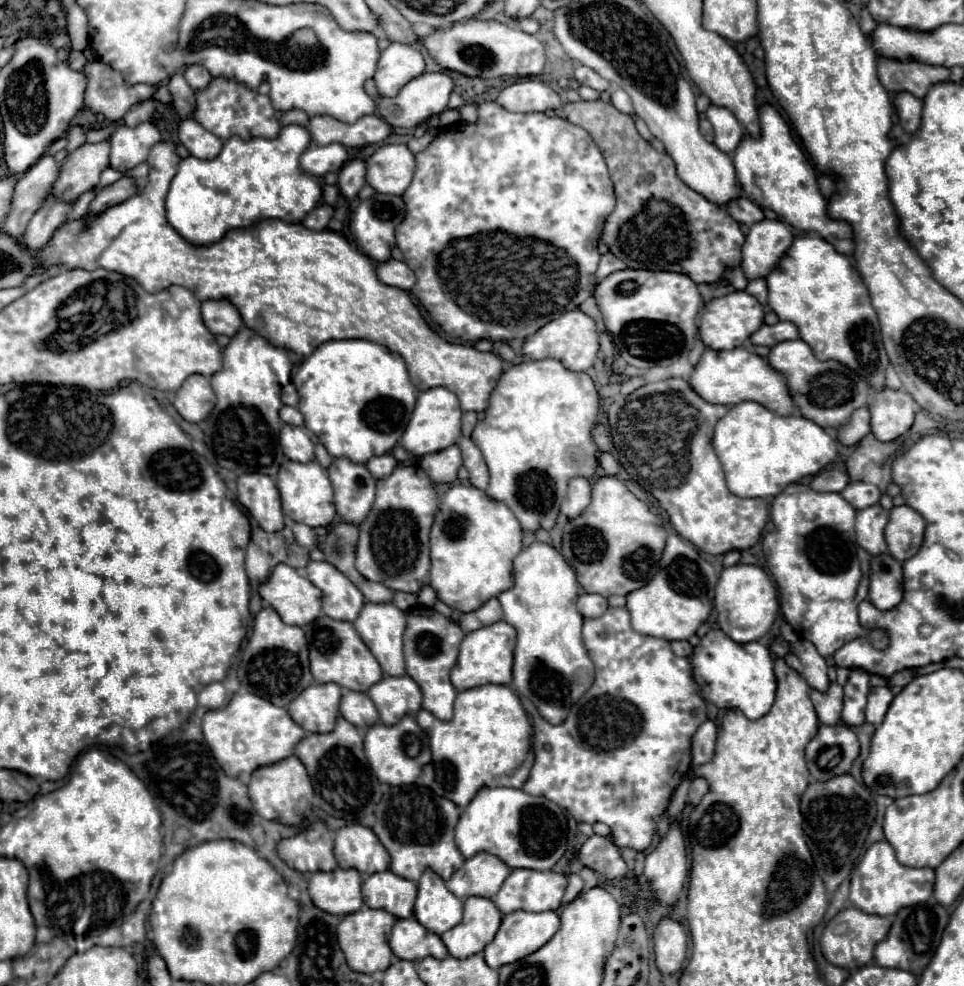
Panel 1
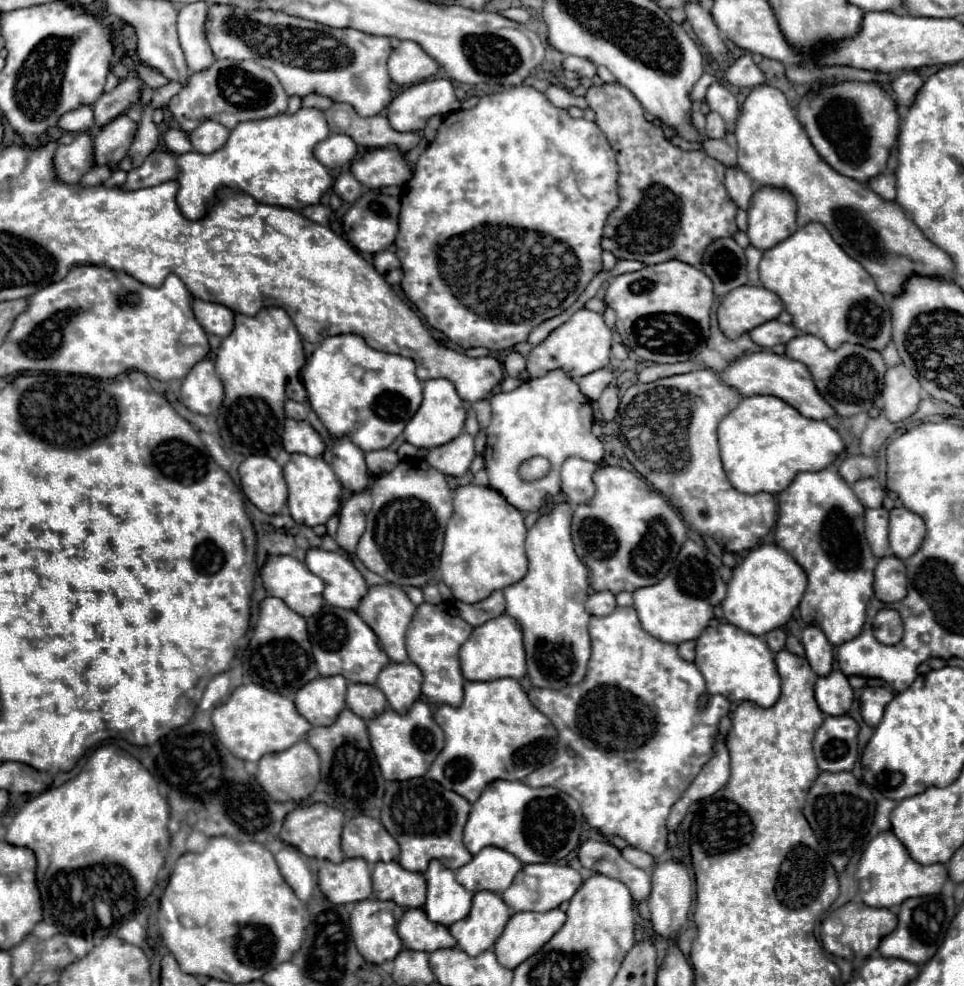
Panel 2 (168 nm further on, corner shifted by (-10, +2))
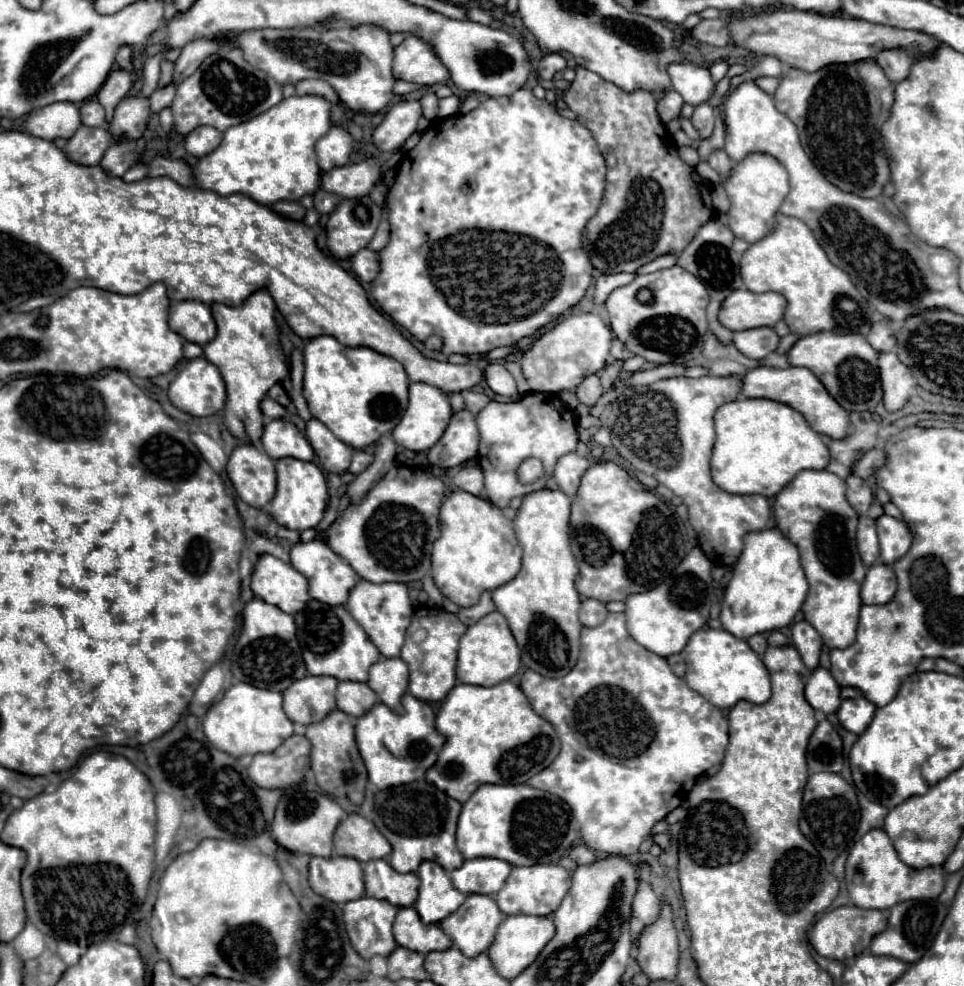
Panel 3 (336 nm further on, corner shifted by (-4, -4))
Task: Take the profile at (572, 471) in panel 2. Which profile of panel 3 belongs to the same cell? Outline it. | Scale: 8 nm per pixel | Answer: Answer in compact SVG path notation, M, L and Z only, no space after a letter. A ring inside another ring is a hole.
M575 451L559 457L555 473L553 473L559 489L567 495L575 495L577 487L579 487L579 481L583 477L583 473L589 469L589 465L591 465L591 461L587 457L577 455Z

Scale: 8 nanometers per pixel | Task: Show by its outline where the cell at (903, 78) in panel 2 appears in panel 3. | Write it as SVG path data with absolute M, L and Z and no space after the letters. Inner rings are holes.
M901 47L879 51L875 55L875 61L883 67L883 71L887 73L887 77L893 85L909 75L909 69L911 69L911 63L913 63L911 55Z

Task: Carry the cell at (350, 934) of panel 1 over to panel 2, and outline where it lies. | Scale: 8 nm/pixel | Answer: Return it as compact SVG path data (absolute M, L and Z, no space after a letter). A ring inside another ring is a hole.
M365 899L355 903L355 909L351 913L351 935L355 939L355 947L357 951L363 955L363 959L367 963L375 963L381 965L385 961L395 959L395 955L399 955L399 951L403 949L401 939L395 931L399 919L403 917L403 907L399 907L397 903L391 901L377 901L377 899Z

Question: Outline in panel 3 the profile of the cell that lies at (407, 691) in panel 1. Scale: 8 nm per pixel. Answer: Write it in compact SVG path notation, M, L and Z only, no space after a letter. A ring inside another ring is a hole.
M383 657L375 661L369 669L367 685L377 693L379 701L389 705L389 709L399 709L401 697L407 691L409 667L401 657Z

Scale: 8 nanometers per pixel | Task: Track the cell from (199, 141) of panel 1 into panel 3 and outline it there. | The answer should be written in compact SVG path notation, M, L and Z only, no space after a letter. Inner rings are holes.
M201 125L185 137L185 149L193 157L205 157L221 143L221 139L223 139L223 133L219 133L211 125Z

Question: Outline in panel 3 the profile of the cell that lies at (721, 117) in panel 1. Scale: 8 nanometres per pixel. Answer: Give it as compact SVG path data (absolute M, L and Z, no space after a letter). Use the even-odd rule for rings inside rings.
M691 61L683 63L673 63L667 69L671 77L673 89L685 99L689 105L699 105L705 103L715 87L715 81L709 75L709 69L703 65L695 65Z

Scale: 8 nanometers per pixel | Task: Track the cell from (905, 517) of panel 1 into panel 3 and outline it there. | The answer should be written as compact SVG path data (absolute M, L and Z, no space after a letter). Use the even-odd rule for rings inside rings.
M881 515L877 519L877 537L881 537L879 561L885 565L893 565L897 559L901 559L911 545L911 533L907 525L889 515Z

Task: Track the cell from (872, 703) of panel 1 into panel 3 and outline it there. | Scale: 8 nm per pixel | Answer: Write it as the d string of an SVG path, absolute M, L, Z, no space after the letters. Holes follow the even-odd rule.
M855 697L855 699L843 699L839 709L837 709L837 717L841 717L841 725L843 729L851 731L851 733L863 733L869 725L869 721L873 719L875 713L875 705L871 701L867 701L865 697Z

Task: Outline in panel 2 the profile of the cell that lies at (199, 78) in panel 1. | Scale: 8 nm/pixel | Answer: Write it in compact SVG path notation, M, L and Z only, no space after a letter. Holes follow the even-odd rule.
M197 1L191 5L183 5L179 9L177 17L177 31L179 31L179 43L187 59L187 67L191 73L205 71L215 61L211 47L205 39L205 15L207 15L209 3Z

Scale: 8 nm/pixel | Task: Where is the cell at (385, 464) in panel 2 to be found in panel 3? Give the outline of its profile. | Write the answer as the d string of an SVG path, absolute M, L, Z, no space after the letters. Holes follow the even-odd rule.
M355 451L351 465L349 465L349 473L359 475L361 471L365 471L371 465L371 461L373 461L373 455L369 451Z

